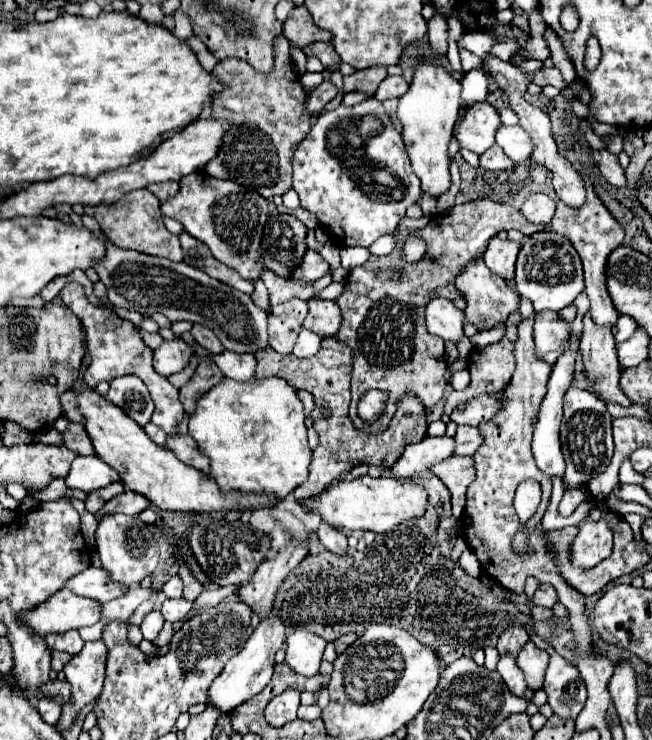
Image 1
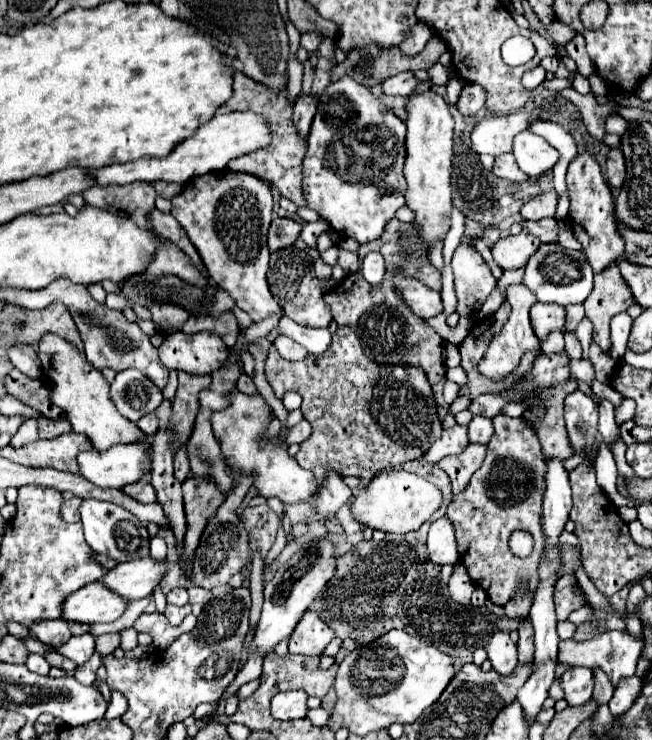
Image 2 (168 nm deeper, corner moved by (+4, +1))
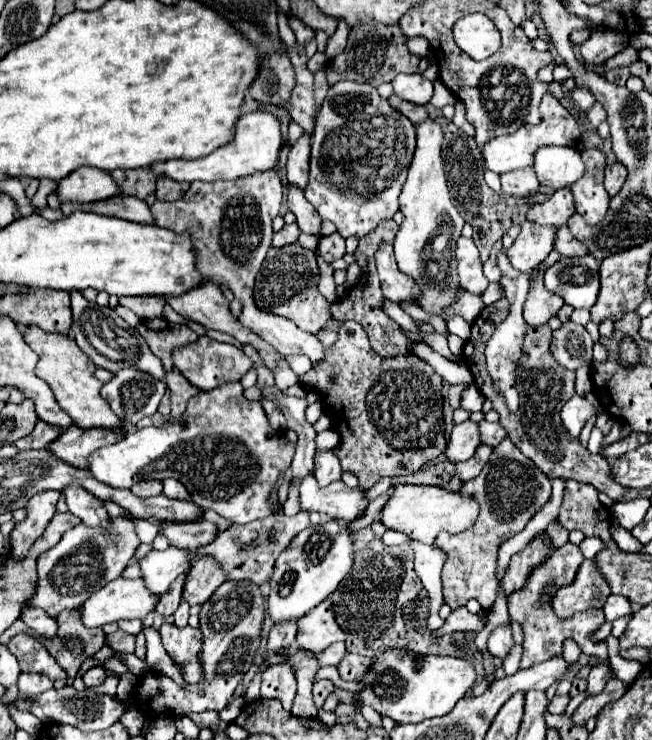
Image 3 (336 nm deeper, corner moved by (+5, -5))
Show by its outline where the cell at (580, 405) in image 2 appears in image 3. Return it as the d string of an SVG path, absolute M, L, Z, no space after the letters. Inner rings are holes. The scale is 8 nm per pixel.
M574 395L572 399L568 399L560 411L560 417L562 417L562 423L564 427L568 429L568 433L578 439L582 427L586 425L586 421L592 417L592 413L600 413L602 407L592 407L584 397L580 395Z

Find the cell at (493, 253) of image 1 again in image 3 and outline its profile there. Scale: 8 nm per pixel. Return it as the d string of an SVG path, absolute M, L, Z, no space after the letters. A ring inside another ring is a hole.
M524 221L520 235L506 251L510 265L522 273L528 273L532 267L548 257L554 247L554 235L554 227L542 227L538 223Z

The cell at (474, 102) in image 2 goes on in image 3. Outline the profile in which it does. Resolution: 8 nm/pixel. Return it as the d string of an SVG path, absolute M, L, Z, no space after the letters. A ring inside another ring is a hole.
M456 103L456 113L454 113L454 119L452 119L452 123L458 127L458 129L462 129L464 133L468 133L468 135L474 135L474 131L472 131L472 125L468 123L468 119L466 119L466 111L464 111L464 103Z

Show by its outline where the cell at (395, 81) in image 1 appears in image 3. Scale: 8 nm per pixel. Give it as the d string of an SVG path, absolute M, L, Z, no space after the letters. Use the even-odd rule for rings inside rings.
M414 73L414 75L396 75L396 79L392 81L394 87L394 95L398 95L400 99L406 99L410 103L418 103L424 105L430 101L432 97L432 81L426 81L422 75Z

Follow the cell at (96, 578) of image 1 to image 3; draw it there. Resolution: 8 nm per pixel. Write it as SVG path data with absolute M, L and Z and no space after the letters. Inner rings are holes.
M166 549L166 551L150 551L142 561L142 581L146 589L154 595L162 595L168 591L170 583L184 571L188 571L192 565L192 557L186 551L180 549Z

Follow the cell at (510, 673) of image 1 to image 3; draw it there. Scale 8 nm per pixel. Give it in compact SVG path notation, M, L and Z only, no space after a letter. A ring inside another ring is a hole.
M508 625L494 629L494 631L490 633L490 637L488 637L488 653L490 653L492 657L502 659L502 661L504 661L506 655L510 653L512 645L514 645L514 639L512 639L512 631L510 631Z

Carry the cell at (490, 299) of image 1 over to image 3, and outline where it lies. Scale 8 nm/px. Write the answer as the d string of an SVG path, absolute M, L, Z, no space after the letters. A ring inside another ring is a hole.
M460 237L456 243L456 259L458 259L458 281L460 287L468 293L482 295L488 287L488 279L482 275L482 261L478 249L472 239Z

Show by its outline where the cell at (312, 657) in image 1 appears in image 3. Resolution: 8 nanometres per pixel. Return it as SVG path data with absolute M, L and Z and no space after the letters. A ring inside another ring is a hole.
M326 599L298 621L296 645L300 651L318 655L336 641L344 641L344 633L332 615L332 601Z

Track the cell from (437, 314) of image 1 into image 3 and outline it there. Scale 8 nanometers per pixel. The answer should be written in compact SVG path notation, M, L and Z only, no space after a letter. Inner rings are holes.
M392 243L380 245L380 249L376 251L376 267L378 267L378 275L380 275L380 283L386 299L390 299L396 305L406 301L418 305L418 299L422 293L420 285L410 275L398 269Z

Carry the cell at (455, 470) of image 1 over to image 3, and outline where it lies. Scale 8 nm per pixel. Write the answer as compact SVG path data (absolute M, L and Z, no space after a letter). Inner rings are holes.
M480 445L480 447L476 449L476 453L472 455L472 459L468 459L468 461L464 461L464 463L456 463L456 477L458 477L462 483L468 481L468 479L472 479L472 477L476 477L476 475L482 471L484 463L488 461L490 453L492 453L492 447Z

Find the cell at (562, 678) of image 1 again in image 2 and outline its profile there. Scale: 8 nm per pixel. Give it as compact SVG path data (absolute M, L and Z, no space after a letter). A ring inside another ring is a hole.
M571 667L561 677L561 683L563 683L563 689L565 689L565 699L573 707L587 703L593 695L593 671L591 669Z

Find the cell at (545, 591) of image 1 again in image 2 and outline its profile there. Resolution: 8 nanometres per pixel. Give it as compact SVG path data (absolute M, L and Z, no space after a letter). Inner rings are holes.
M561 577L555 591L555 607L557 607L557 621L565 621L571 611L583 607L585 595L577 593L577 579L573 577Z

